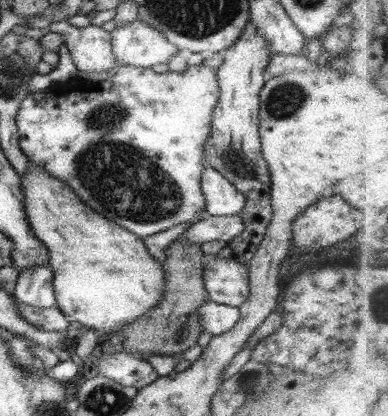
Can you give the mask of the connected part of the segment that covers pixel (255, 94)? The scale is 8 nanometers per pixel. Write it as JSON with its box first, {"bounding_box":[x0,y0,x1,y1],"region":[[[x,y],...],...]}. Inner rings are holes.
{"bounding_box":[203,21,273,264],"region":[[[248,21],[240,38],[222,56],[222,64],[214,68],[221,95],[212,112],[210,136],[203,146],[205,167],[218,170],[246,197],[246,205],[237,213],[244,220],[244,229],[227,243],[231,248],[231,257],[244,264],[252,259],[273,216],[271,179],[268,164],[261,152],[259,134],[259,93],[268,77],[265,69],[272,56],[266,45],[268,40],[264,38],[264,34],[258,32],[258,28]]]}

